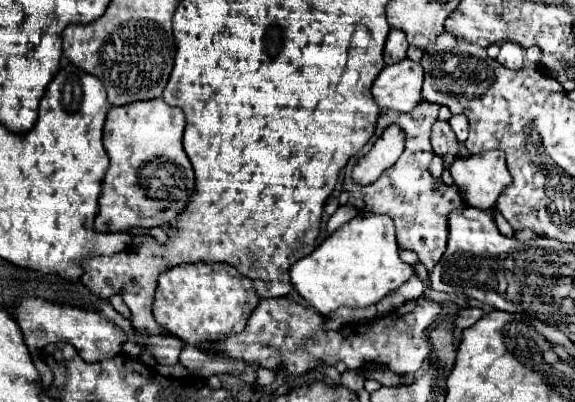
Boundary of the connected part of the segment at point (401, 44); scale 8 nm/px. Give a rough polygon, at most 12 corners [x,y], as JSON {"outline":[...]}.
{"outline":[[392,28],[386,46],[384,62],[396,64],[404,60],[408,42],[404,32]]}

